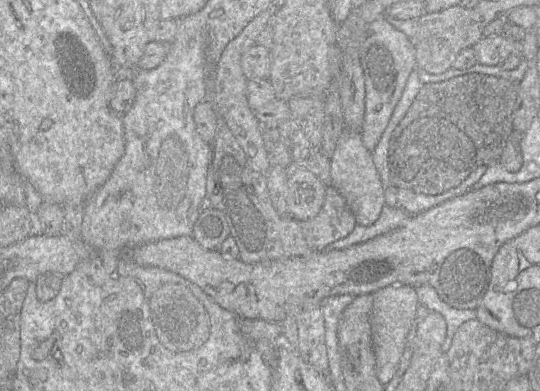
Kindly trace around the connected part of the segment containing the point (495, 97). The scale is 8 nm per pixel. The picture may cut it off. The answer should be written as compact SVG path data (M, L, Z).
M468 73L423 84L389 144L390 181L396 188L436 195L460 185L475 169L499 162L513 131L513 110L519 82L481 73Z

